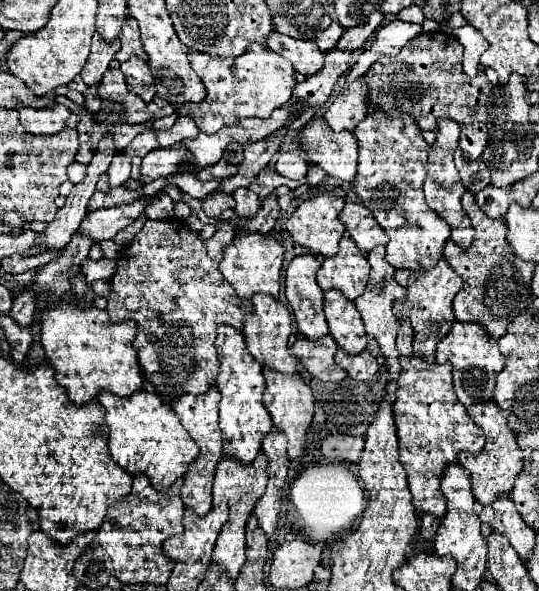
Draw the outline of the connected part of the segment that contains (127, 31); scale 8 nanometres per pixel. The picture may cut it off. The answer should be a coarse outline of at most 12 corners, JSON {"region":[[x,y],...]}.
{"region":[[133,18],[123,24],[119,40],[119,62],[131,56],[147,62],[139,40],[139,26]]}

